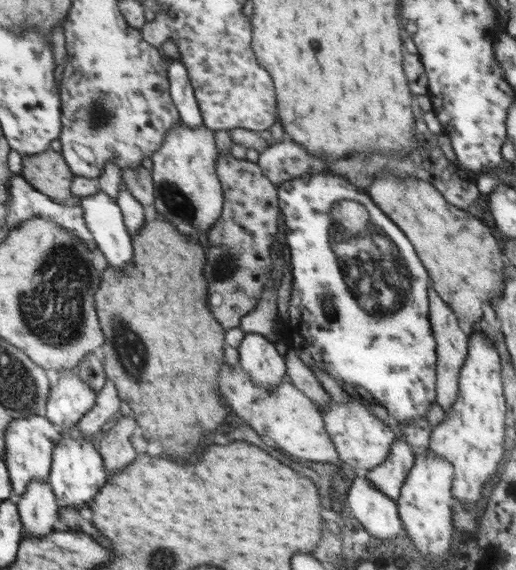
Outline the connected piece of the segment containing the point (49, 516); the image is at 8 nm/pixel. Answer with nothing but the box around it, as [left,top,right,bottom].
[17,481,63,537]

